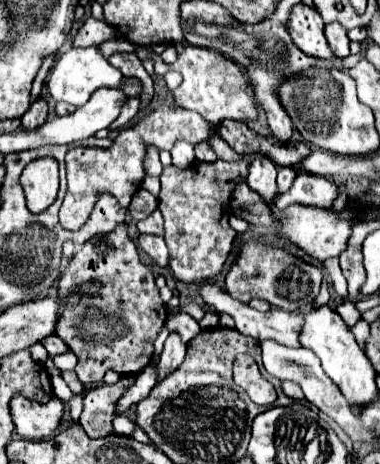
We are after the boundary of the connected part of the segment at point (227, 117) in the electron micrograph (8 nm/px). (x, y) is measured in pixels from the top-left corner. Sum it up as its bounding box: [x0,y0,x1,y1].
[137,45,257,125]

